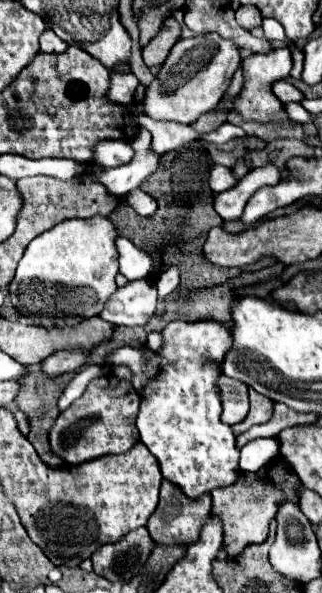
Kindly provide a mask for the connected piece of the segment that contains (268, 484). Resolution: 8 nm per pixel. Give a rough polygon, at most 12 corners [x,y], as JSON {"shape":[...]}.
{"shape":[[276,458],[214,490],[232,560],[268,536],[298,478]]}

